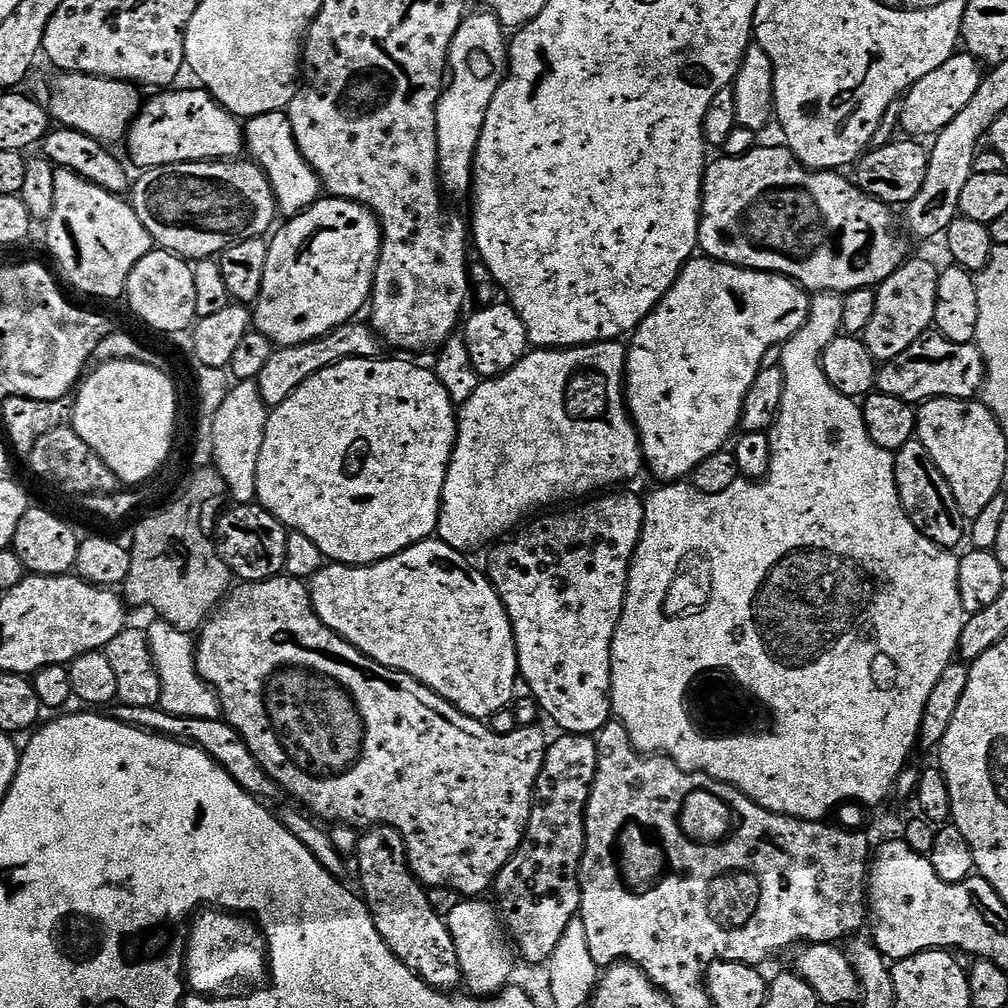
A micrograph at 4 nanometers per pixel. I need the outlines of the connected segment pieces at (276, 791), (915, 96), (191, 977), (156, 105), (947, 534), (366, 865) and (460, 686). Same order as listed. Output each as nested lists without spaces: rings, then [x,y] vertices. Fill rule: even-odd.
[[[121,704],[113,707],[112,716],[113,719],[124,724],[134,725],[144,731],[155,732],[155,734],[166,736],[168,739],[183,740],[195,744],[213,760],[218,761],[238,784],[258,801],[272,802],[268,800],[285,799],[284,788],[278,786],[278,782],[274,782],[274,778],[270,778],[270,774],[261,766],[258,758],[254,758],[250,746],[246,746],[245,740],[223,719],[187,719],[186,717],[170,715],[158,706],[155,708],[134,708]]]
[[[957,52],[905,93],[900,112],[900,124],[905,131],[903,133],[910,138],[935,136],[954,120],[971,98],[974,98],[983,77],[981,61],[967,52]]]
[[[204,910],[191,924],[192,941],[186,944],[184,966],[186,984],[193,993],[224,994],[231,989],[228,988],[231,984],[260,986],[265,983],[270,972],[268,942],[247,915],[231,910]]]
[[[205,88],[164,90],[145,103],[136,115],[126,137],[128,152],[137,169],[147,170],[195,160],[231,160],[246,148],[246,128],[230,110],[223,107]]]
[[[912,439],[895,453],[896,485],[900,495],[900,505],[906,510],[910,522],[918,526],[930,542],[949,550],[959,549],[959,544],[966,540],[966,521],[962,510],[958,510],[958,502],[954,502],[954,490],[950,490],[950,482],[938,470],[934,458],[930,458],[930,450],[922,446],[918,439]]]
[[[383,826],[367,829],[359,837],[355,855],[360,858],[362,899],[372,911],[374,924],[392,953],[432,988],[459,989],[456,987],[461,987],[462,977],[458,951],[448,921],[434,910],[428,888],[421,884],[408,865],[408,846],[400,832]]]
[[[429,538],[394,554],[385,560],[379,560],[376,564],[334,564],[325,563],[320,573],[313,576],[310,581],[312,594],[312,609],[318,614],[318,618],[330,630],[334,630],[346,642],[350,642],[362,654],[366,654],[374,662],[378,662],[387,668],[393,668],[396,672],[405,672],[412,676],[420,684],[424,684],[432,692],[436,692],[446,702],[450,702],[462,714],[473,716],[476,720],[487,721],[496,712],[503,712],[513,703],[517,695],[516,684],[520,675],[518,666],[518,654],[516,643],[512,633],[512,623],[504,609],[504,603],[500,595],[496,593],[495,586],[483,571],[480,572],[471,564],[469,557],[463,552],[454,550],[443,544],[439,538]]]

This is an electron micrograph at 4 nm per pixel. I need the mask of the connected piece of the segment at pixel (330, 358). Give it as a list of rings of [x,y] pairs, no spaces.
[[[360,323],[343,324],[325,336],[305,344],[295,344],[289,348],[277,347],[269,361],[262,367],[260,375],[254,380],[268,408],[274,409],[282,402],[286,402],[286,398],[290,398],[290,394],[294,394],[294,390],[298,390],[298,386],[306,382],[306,378],[318,374],[318,370],[326,370],[339,360],[353,360],[355,356],[360,356],[363,360],[379,357],[382,347],[379,335],[367,323],[364,323],[365,325]]]

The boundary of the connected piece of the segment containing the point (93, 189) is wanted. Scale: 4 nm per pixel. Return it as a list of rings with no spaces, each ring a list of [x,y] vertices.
[[[63,166],[57,167],[54,174],[54,210],[46,228],[48,248],[56,259],[58,272],[60,267],[59,275],[78,291],[100,300],[116,300],[119,296],[121,299],[134,266],[154,248],[152,236],[142,226],[142,218],[138,218],[123,195],[102,190],[102,186]]]

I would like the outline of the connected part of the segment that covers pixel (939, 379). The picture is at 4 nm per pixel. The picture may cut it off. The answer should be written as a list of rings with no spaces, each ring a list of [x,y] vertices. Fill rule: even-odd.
[[[929,330],[918,338],[918,342],[914,342],[914,346],[902,350],[902,354],[898,354],[898,358],[883,361],[879,365],[876,374],[876,388],[882,394],[890,394],[894,398],[904,400],[913,406],[919,405],[926,400],[932,400],[935,396],[949,396],[955,400],[973,399],[984,387],[984,359],[980,353],[980,349],[975,343],[959,344],[958,342],[950,342],[945,336],[941,336],[935,330]]]

